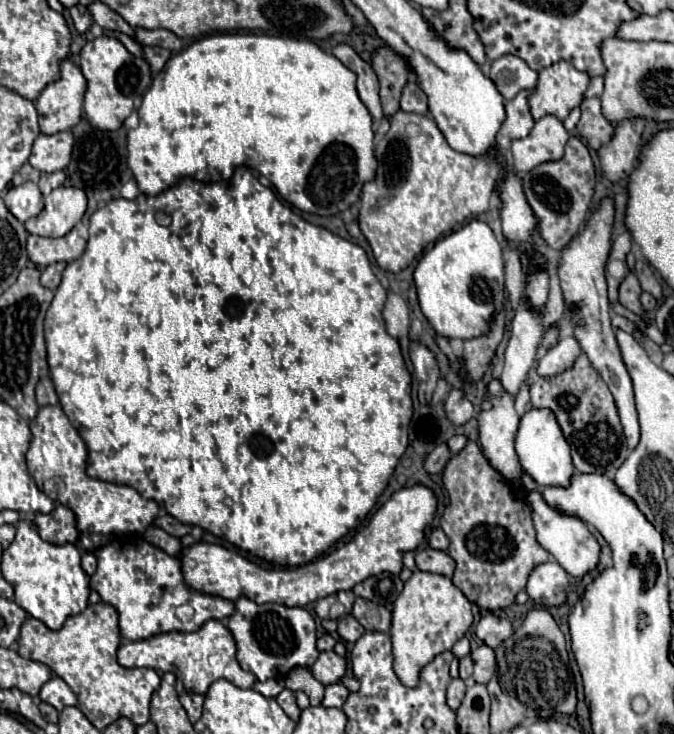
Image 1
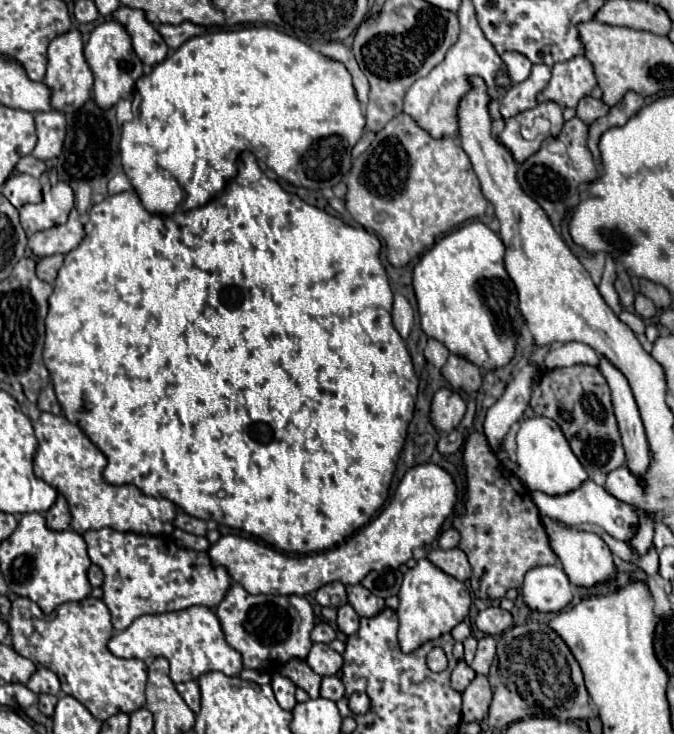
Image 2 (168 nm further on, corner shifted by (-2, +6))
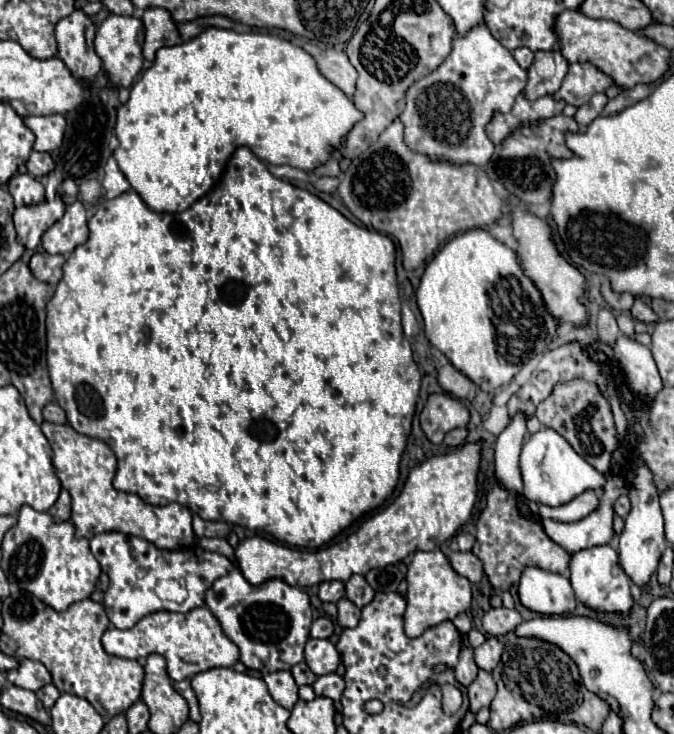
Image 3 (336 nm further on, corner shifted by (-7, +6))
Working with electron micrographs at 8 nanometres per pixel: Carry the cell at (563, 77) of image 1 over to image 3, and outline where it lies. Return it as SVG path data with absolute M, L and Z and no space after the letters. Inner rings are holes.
M576 62L570 64L562 86L554 94L554 98L580 108L582 104L588 104L596 92L604 92L608 86L612 86L612 78L608 78L604 72L588 62Z

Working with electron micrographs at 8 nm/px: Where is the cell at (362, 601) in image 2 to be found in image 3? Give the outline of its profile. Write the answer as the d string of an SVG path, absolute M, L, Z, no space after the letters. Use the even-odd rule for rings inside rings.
M354 574L348 582L346 582L346 598L352 600L358 608L364 608L366 604L370 604L370 600L374 600L376 592L370 588L370 584L366 584L366 578L360 574Z

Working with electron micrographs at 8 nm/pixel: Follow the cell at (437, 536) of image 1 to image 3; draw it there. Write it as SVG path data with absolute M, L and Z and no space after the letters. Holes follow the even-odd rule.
M458 532L450 540L450 550L454 550L454 552L468 552L468 550L472 550L472 546L474 546L474 536L464 534L464 532Z

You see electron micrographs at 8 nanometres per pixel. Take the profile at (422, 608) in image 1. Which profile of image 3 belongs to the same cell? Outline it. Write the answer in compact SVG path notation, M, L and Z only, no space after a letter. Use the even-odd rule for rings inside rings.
M416 552L406 574L408 592L406 592L406 612L404 612L404 630L406 636L418 638L426 628L438 626L446 620L454 620L458 614L466 612L472 602L470 582L454 572L448 558L440 552Z

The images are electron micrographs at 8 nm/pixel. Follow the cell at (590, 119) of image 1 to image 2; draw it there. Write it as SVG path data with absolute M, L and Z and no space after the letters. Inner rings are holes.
M585 96L579 100L577 118L581 118L585 124L591 124L593 120L597 120L597 116L605 116L605 112L609 112L609 106L603 100L597 100L593 96Z

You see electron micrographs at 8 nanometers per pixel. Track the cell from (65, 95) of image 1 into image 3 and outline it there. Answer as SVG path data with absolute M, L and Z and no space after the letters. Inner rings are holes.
M74 10L70 16L62 18L56 26L58 58L66 64L74 78L94 84L94 76L102 70L102 60L94 52L94 24L82 12Z

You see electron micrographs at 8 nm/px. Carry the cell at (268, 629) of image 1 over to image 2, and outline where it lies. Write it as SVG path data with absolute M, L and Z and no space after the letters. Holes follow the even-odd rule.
M233 582L215 614L221 622L225 640L243 656L245 668L275 672L291 658L305 660L313 646L309 638L315 626L313 608L303 596L253 596L241 584Z

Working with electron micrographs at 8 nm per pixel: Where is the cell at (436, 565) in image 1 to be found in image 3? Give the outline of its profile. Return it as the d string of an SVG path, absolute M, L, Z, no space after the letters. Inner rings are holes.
M450 552L448 560L452 564L452 568L460 574L466 576L470 582L480 582L484 576L482 570L482 562L472 554L472 552Z

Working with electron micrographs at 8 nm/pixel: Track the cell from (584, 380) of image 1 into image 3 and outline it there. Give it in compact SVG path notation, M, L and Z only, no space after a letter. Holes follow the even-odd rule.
M570 380L556 384L552 394L542 400L542 404L538 404L536 418L540 420L540 424L562 434L572 444L572 448L600 474L610 474L612 454L620 448L620 440L610 404L598 384L586 380Z

